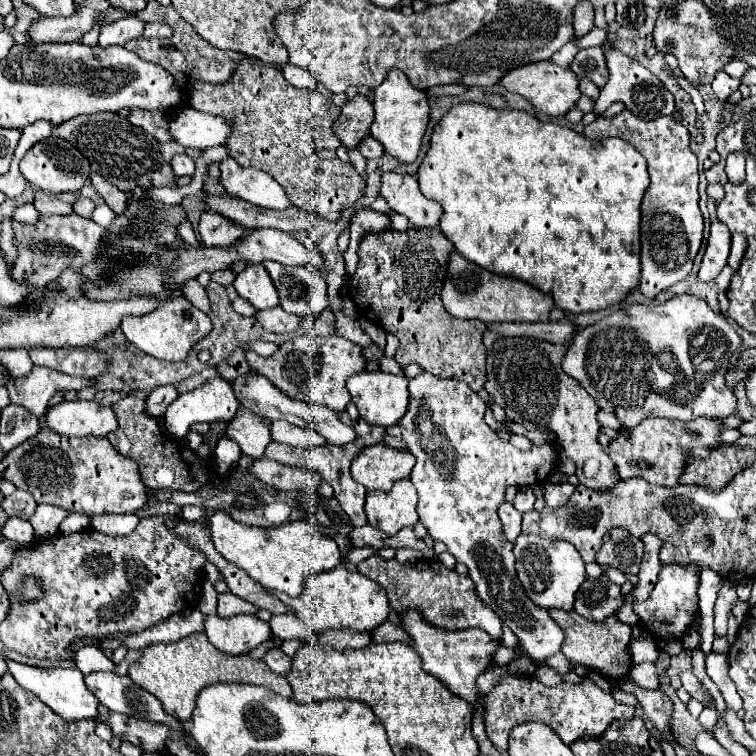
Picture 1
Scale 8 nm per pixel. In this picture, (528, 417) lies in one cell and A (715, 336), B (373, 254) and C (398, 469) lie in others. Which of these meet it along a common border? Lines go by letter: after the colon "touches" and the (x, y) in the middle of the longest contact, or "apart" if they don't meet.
A: touches (577, 380)
B: touches (485, 370)
C: apart

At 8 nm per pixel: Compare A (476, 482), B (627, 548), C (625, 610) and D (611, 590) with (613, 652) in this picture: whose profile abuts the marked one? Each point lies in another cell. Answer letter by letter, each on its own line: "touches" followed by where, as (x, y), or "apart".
A: touches (558, 626)
B: apart
C: touches (621, 620)
D: touches (591, 618)

